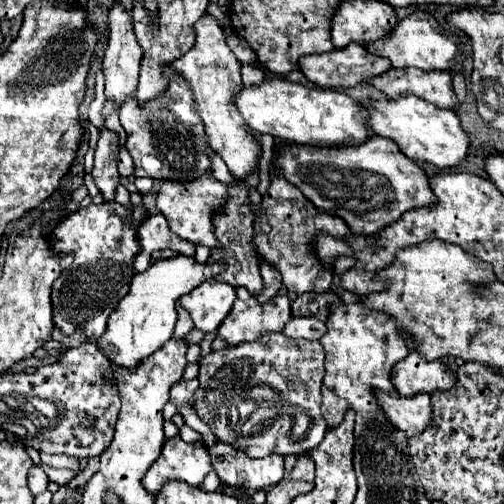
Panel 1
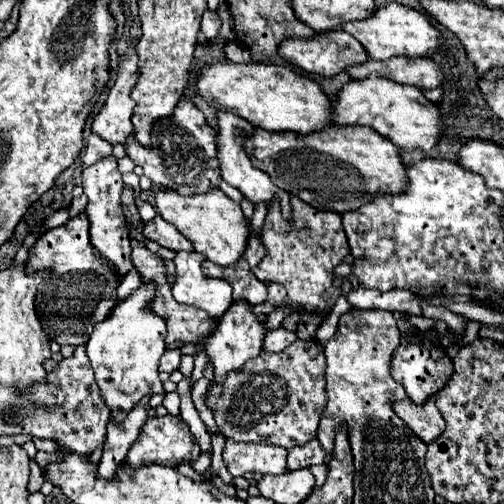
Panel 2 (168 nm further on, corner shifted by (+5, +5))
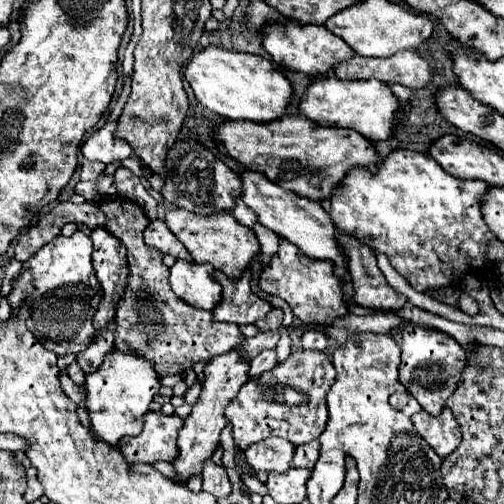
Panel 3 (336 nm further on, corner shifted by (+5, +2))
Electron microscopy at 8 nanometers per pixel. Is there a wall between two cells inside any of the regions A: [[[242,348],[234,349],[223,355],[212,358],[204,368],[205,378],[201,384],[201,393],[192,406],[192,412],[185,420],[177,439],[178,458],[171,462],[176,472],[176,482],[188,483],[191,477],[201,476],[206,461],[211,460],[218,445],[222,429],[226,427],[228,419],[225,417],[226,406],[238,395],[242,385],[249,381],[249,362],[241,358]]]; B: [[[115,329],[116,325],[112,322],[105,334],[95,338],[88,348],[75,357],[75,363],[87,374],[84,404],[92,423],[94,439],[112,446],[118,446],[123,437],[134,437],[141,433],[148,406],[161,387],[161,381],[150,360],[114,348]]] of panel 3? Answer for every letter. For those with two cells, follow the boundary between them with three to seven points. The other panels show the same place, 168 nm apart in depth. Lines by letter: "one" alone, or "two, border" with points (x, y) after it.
A: one
B: two, border (113, 347), (105, 355), (101, 365), (87, 374)

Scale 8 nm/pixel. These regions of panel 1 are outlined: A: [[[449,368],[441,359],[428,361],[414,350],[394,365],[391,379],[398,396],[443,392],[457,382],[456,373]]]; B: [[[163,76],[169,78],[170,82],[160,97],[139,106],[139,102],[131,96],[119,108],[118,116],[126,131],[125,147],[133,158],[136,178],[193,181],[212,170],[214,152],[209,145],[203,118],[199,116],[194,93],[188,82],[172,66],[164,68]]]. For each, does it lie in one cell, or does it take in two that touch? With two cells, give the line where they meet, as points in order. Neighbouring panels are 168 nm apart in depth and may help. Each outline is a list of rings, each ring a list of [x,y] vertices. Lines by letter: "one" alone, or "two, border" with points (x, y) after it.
A: one
B: one

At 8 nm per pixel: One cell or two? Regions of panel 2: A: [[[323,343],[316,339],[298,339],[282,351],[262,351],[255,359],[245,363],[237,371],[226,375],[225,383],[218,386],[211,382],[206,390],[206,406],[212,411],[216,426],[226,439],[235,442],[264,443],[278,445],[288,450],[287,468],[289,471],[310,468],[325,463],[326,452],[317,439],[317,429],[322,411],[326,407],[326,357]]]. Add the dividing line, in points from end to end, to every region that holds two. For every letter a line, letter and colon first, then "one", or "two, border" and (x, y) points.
A: two, border (316, 438), (314, 437), (302, 445), (296, 445), (289, 451)

